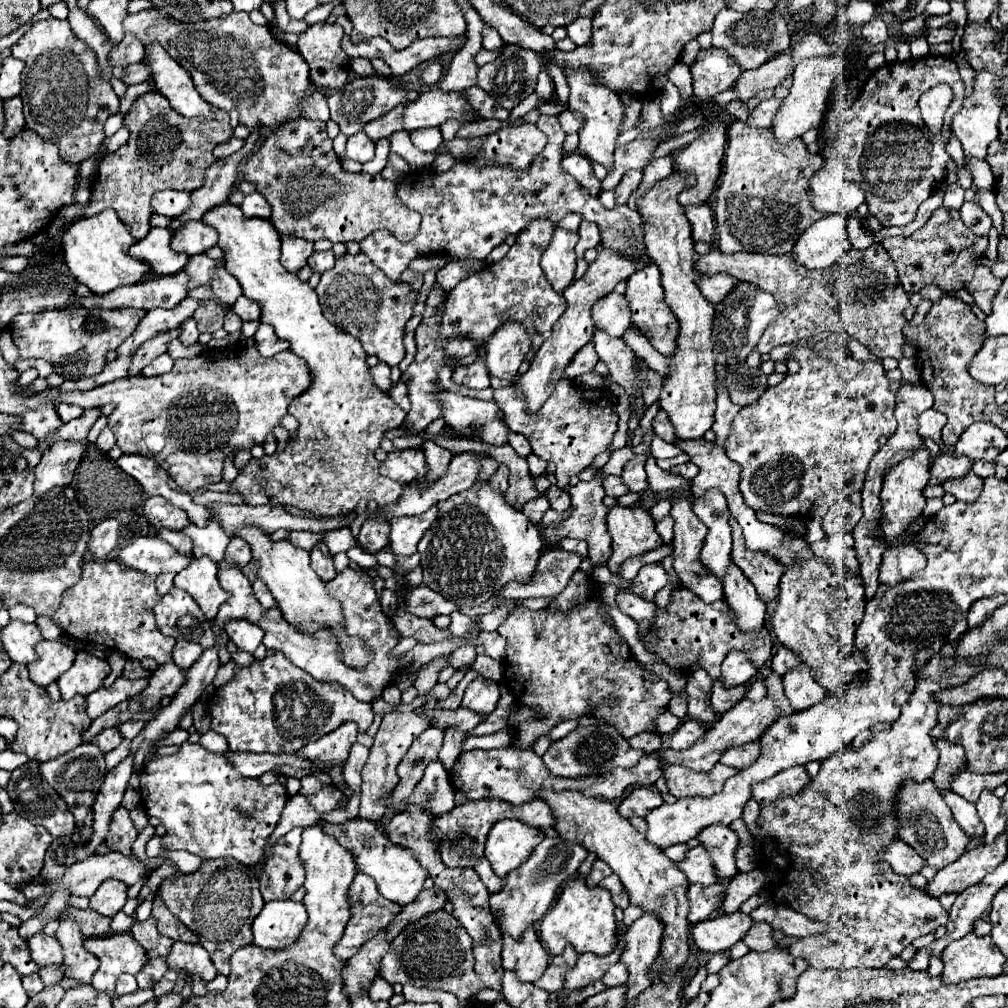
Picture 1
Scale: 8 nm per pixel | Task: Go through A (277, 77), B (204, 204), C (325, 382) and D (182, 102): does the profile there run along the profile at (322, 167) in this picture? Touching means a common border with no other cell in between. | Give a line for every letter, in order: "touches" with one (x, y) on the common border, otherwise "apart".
A: touches (289, 120)
B: touches (243, 159)
C: touches (274, 227)
D: apart

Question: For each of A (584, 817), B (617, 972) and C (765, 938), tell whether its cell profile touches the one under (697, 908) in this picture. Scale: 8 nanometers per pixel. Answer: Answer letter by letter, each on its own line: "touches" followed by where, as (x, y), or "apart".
A: touches (688, 904)
B: apart
C: apart

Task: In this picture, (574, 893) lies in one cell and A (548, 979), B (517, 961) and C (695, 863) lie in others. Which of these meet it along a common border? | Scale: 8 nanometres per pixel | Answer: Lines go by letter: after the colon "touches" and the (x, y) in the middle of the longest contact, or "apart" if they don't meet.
A: touches (574, 950)
B: touches (543, 945)
C: apart

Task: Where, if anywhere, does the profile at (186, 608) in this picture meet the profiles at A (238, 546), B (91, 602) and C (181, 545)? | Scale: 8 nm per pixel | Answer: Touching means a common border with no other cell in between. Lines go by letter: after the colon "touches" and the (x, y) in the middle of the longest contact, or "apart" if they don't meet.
A: apart
B: touches (157, 625)
C: apart

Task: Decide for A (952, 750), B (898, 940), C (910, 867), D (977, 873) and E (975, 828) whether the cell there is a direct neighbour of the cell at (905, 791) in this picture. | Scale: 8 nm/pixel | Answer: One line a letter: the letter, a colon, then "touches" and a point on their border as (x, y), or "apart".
A: touches (936, 785)
B: touches (895, 797)
C: touches (913, 849)
D: touches (952, 862)
E: touches (954, 817)

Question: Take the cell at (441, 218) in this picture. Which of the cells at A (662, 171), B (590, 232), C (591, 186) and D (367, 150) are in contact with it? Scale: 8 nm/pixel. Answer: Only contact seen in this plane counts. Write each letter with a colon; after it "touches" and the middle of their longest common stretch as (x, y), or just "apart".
A: touches (631, 208)
B: touches (598, 227)
C: touches (575, 179)
D: apart

